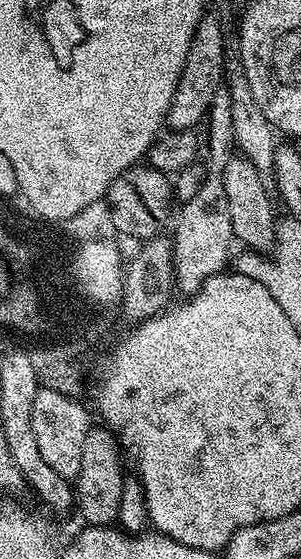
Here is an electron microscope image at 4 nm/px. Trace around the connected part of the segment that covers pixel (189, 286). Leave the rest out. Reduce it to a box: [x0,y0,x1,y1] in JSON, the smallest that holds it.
[172,90,236,297]

